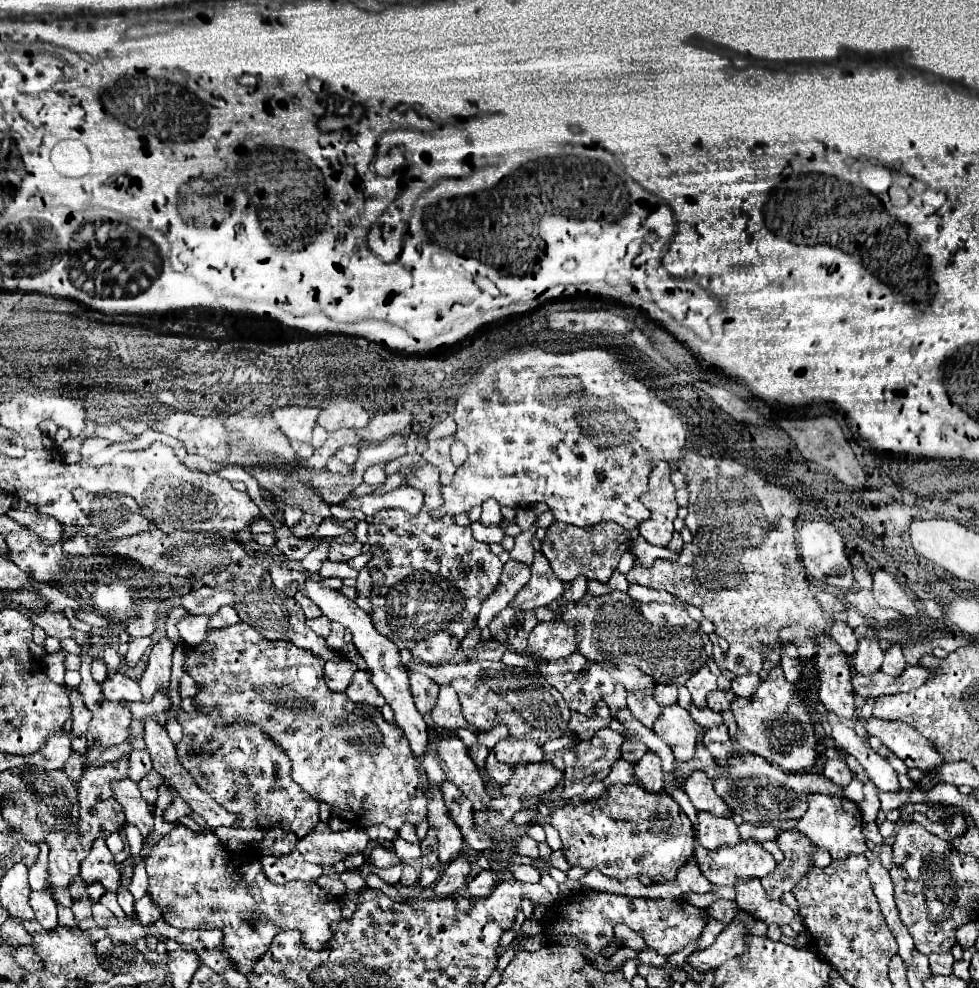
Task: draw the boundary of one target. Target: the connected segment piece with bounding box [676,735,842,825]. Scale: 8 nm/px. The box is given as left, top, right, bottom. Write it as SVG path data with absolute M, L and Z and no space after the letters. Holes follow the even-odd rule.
M702 735L698 739L698 749L692 761L676 763L676 779L682 785L684 779L694 771L702 769L714 779L716 791L722 795L726 805L736 813L742 815L746 823L770 823L770 821L786 821L786 819L800 819L808 811L808 797L812 793L824 793L828 797L842 797L842 787L834 785L822 773L784 773L782 769L770 765L762 757L744 755L744 757L730 757L730 769L722 771L710 753L702 745ZM730 799L730 801L728 801ZM786 803L786 807L784 807Z

